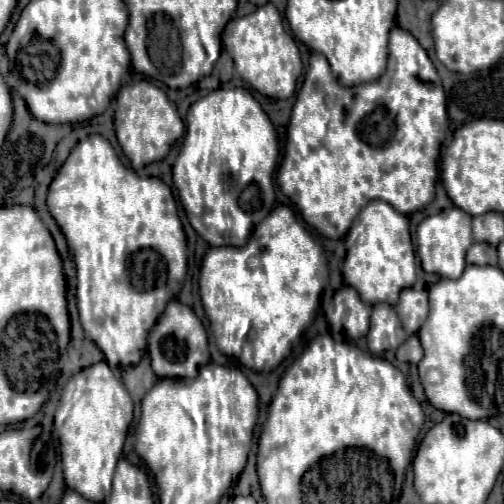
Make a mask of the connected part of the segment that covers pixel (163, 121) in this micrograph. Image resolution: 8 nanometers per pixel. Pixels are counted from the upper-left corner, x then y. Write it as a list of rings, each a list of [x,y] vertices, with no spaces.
[[[146,80],[138,84],[128,84],[118,90],[116,96],[116,116],[114,128],[118,144],[124,150],[126,158],[132,162],[132,168],[138,170],[150,162],[162,160],[170,146],[184,134],[182,118],[176,112],[176,106],[166,98],[166,92]]]

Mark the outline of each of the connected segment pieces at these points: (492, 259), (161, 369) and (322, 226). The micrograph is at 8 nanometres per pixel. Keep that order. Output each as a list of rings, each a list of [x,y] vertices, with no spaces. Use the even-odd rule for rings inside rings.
[[[472,244],[466,254],[466,264],[490,264],[496,266],[496,246],[492,244]]]
[[[178,300],[168,302],[164,314],[150,330],[148,354],[150,354],[150,366],[154,374],[160,378],[196,378],[198,376],[198,368],[210,360],[210,354],[208,354],[206,330],[198,320],[198,316],[192,312],[192,308],[180,304]]]
[[[394,26],[388,50],[386,72],[374,82],[350,88],[344,88],[336,80],[326,56],[314,52],[304,84],[296,94],[288,124],[286,154],[278,170],[278,186],[296,204],[304,222],[326,238],[344,238],[352,220],[370,200],[384,200],[398,212],[412,214],[434,198],[436,162],[448,128],[447,97],[432,60],[408,30]]]

